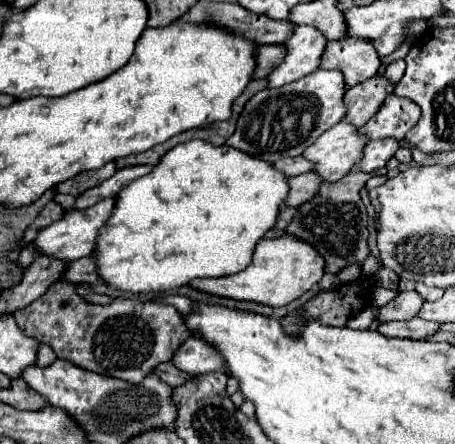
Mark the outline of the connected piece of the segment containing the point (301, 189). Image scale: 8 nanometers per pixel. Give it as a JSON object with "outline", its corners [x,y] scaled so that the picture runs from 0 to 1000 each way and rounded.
{"outline":[[[673,387],[673,392],[659,392],[659,396],[646,396],[637,405],[637,437],[629,446],[624,459],[633,464],[659,464],[668,455],[677,455],[695,432],[699,423],[708,419],[708,401],[690,387]]]}

